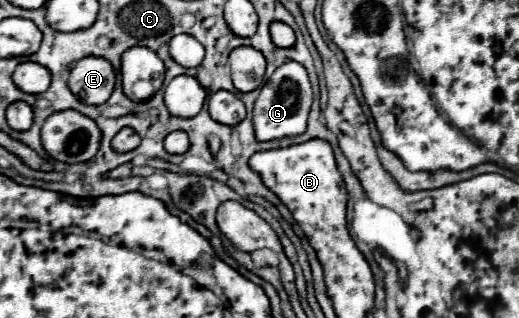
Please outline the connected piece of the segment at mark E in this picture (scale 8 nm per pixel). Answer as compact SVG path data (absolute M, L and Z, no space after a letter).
M86 56L70 70L68 86L86 104L104 104L114 92L116 72L106 58Z

